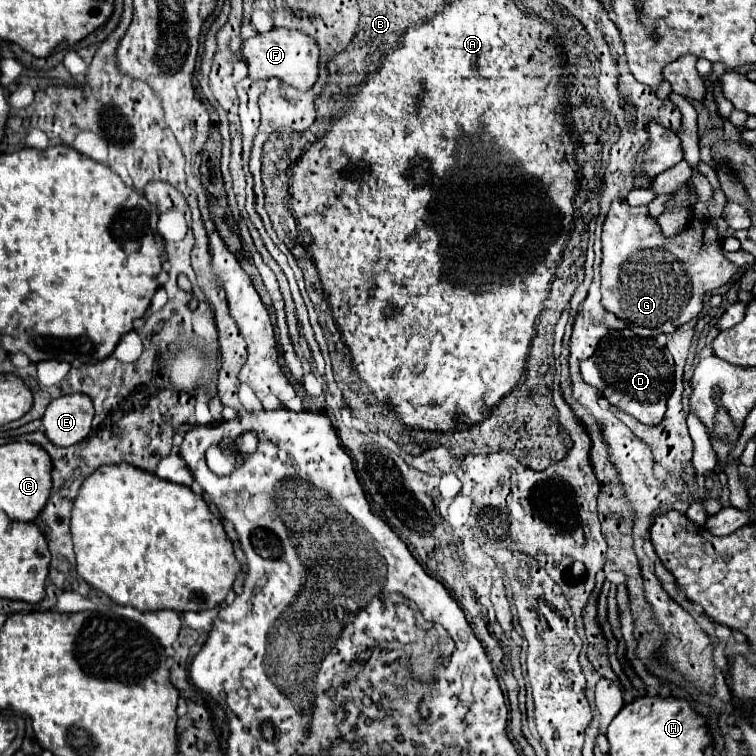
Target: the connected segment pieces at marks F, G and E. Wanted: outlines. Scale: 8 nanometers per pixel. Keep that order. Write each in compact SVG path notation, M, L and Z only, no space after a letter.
M272 29L268 33L258 33L256 37L244 41L240 57L248 61L248 75L252 79L276 77L300 91L312 89L318 79L320 47L314 37L296 29Z
M616 199L602 229L602 305L606 311L622 319L636 335L656 337L660 333L674 333L680 325L692 321L704 303L704 295L726 285L738 267L724 255L722 237L708 219L692 219L686 229L674 237L666 237L648 207L630 207L626 199Z
M72 393L54 399L44 417L44 433L58 447L68 447L82 441L92 427L94 405L92 399L84 393Z

